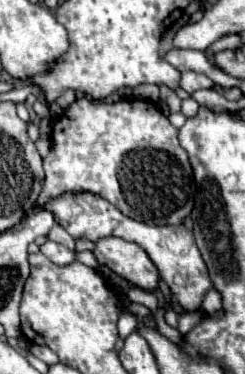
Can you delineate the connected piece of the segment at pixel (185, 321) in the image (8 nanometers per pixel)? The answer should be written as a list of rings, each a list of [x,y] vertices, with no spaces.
[[[197,311],[196,313],[186,313],[179,317],[178,330],[184,336],[188,333],[195,325],[200,323],[208,314]]]

